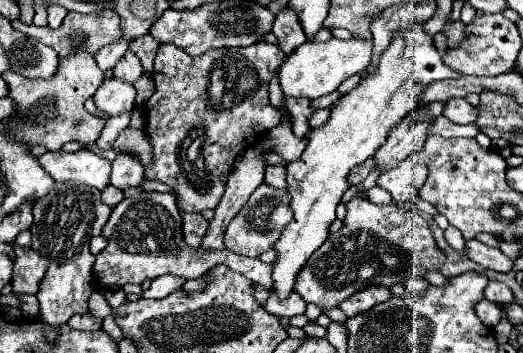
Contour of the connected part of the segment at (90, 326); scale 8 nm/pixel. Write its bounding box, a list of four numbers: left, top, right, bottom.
[67,313,101,331]

